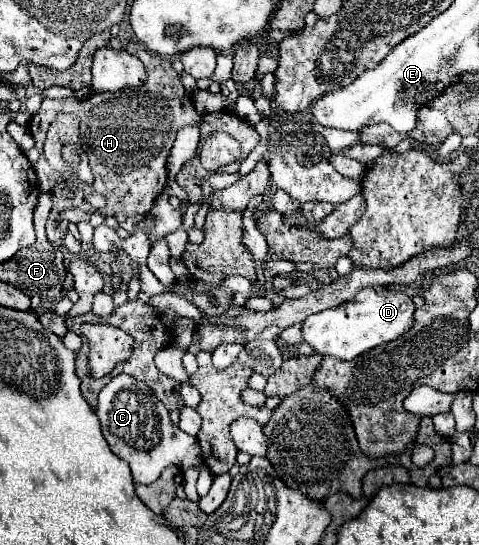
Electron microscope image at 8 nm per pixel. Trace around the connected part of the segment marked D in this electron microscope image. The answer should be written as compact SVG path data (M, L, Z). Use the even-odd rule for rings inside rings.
M364 287L340 307L308 315L302 325L302 335L308 345L312 345L320 355L332 355L336 359L348 361L362 355L368 349L390 343L412 329L414 321L414 303L412 299L398 289L388 287Z

